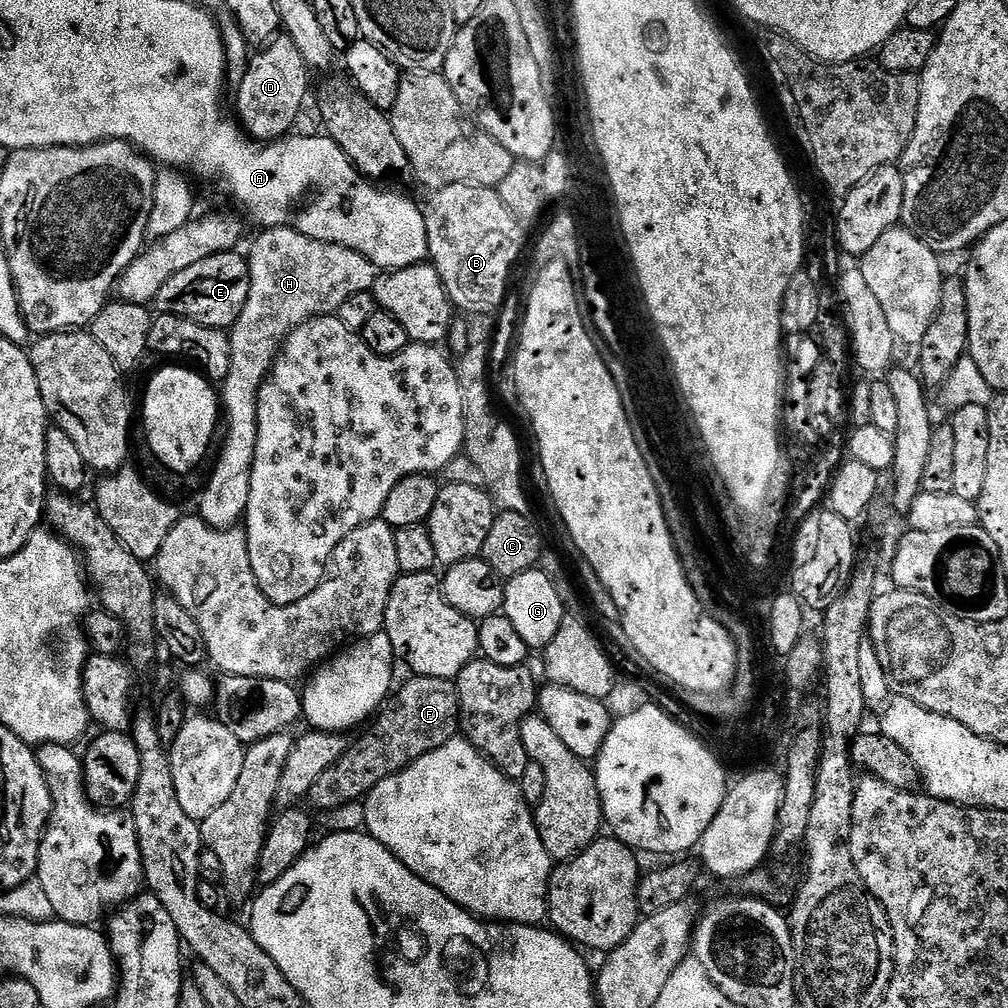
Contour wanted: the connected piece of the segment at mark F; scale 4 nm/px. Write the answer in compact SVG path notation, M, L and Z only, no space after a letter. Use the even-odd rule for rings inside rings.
M413 675L408 679L412 680L406 681L401 688L399 685L395 689L394 695L387 701L383 711L367 725L368 732L362 733L356 741L352 740L347 745L345 753L332 766L318 775L318 780L314 782L313 788L307 794L307 799L312 800L314 807L340 808L343 804L350 803L351 800L361 801L367 797L374 786L378 786L378 782L398 774L406 766L410 766L415 760L422 758L422 754L430 754L430 750L438 750L438 746L446 746L446 742L457 739L458 733L461 731L460 695L455 683L446 678L418 675Z

